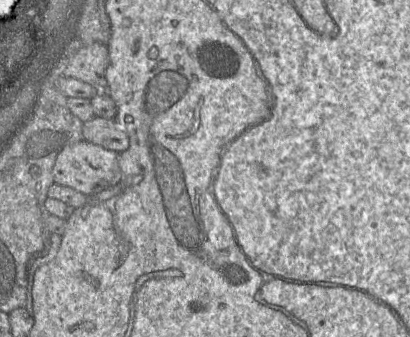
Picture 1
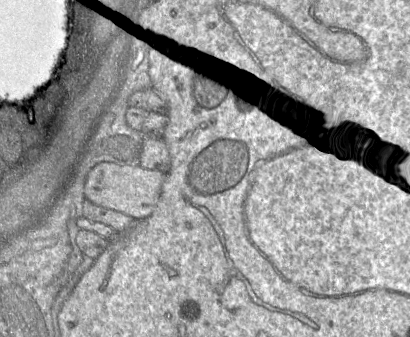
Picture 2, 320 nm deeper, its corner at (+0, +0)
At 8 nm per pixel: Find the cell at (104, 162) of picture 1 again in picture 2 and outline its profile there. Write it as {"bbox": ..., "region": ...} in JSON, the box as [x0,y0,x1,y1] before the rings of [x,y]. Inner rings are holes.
{"bbox":[84,162,165,220],"region":[[[101,162],[88,173],[84,185],[85,198],[104,208],[121,212],[133,220],[149,217],[158,203],[165,174],[141,166]]]}

